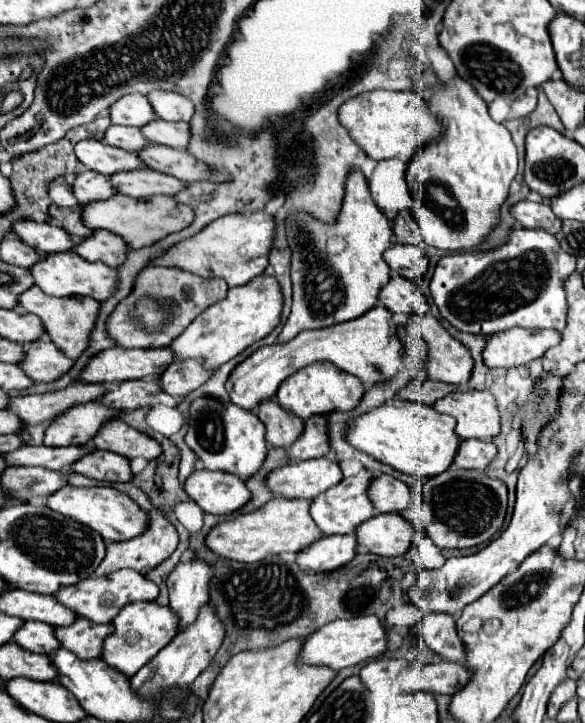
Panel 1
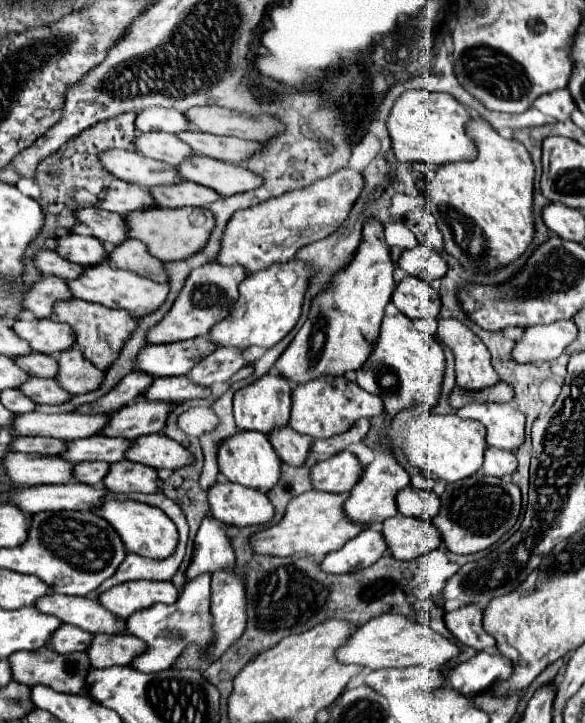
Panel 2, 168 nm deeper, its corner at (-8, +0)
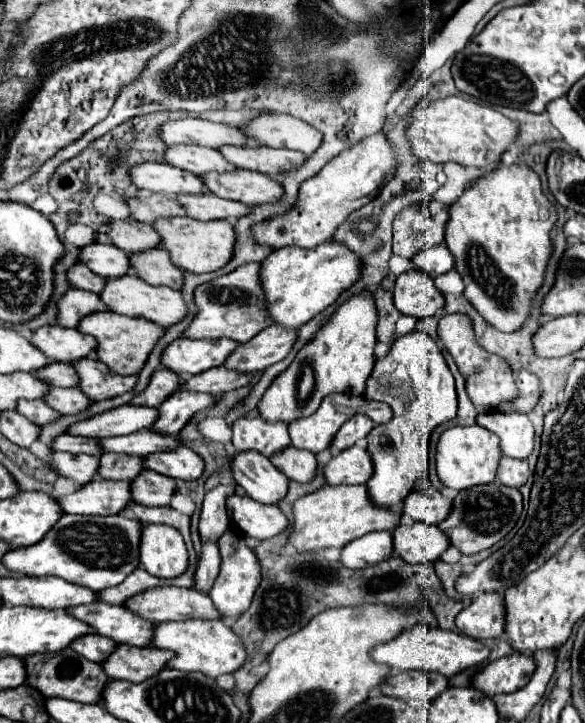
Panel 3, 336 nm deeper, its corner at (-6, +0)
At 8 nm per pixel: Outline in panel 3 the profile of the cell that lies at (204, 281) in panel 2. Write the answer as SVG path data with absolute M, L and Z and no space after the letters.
M248 263L238 267L236 271L218 277L210 283L204 283L196 289L196 305L198 315L184 333L184 337L192 339L220 339L228 337L238 343L250 341L254 335L258 335L262 329L272 325L272 319L266 311L266 295L260 283L260 265Z

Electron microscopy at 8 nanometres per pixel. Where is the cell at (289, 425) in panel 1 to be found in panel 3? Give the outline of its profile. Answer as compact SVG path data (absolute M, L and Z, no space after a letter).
M288 447L282 455L274 455L270 459L276 469L280 469L290 481L310 483L316 477L316 457L308 451L298 451L296 447Z

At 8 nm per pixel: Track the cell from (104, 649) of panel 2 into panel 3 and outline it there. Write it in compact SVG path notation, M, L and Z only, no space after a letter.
M118 645L118 649L102 663L110 679L126 679L130 683L142 683L164 671L174 651L164 651L156 647L130 647Z

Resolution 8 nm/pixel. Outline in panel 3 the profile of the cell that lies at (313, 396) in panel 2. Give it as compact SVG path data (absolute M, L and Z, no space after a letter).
M328 395L322 403L320 403L320 407L318 407L318 411L314 413L314 415L310 415L310 417L306 417L306 419L298 419L298 423L290 423L290 439L292 439L292 447L296 447L296 449L306 449L306 451L310 451L310 453L320 453L320 451L324 451L324 449L328 449L330 447L330 443L332 443L332 439L334 439L334 435L338 433L338 429L342 427L342 423L346 423L350 417L354 417L356 413L364 413L364 415L368 415L376 425L382 425L382 423L388 423L390 419L392 419L392 409L390 409L390 405L386 405L386 403L378 403L378 401L366 401L364 397L358 397L358 399L354 399L352 395Z

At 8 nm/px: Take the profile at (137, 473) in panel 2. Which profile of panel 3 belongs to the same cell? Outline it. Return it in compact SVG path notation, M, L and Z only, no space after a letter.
M144 469L138 479L134 479L134 501L148 507L166 507L176 491L176 481L158 475L156 471Z

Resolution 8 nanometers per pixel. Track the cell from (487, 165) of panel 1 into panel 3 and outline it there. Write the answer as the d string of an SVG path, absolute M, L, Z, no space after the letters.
M500 163L496 169L482 175L478 183L464 191L464 195L452 205L452 215L446 225L446 245L454 253L456 271L464 279L464 297L498 331L514 333L528 321L532 299L544 283L544 273L552 257L550 231L556 221L556 207L542 193L540 177L526 165Z

